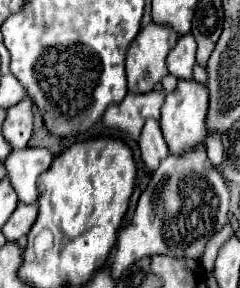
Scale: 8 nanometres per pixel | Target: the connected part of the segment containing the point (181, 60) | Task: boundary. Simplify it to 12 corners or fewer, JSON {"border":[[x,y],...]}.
{"border":[[179,36],[167,56],[169,74],[193,78],[197,44]]}

